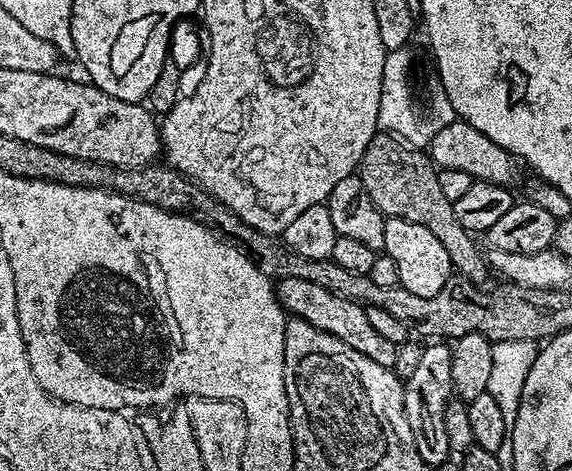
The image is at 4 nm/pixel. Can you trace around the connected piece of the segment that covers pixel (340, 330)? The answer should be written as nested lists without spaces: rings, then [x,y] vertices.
[[[293,278],[279,279],[278,297],[280,305],[289,315],[306,320],[312,330],[321,330],[324,334],[342,340],[342,344],[350,344],[350,348],[374,360],[374,364],[382,364],[389,368],[394,366],[397,343],[382,340],[382,336],[374,332],[370,320],[366,320],[366,309],[361,303],[351,302],[348,298],[319,287],[318,284],[310,284],[310,280],[294,280]]]

